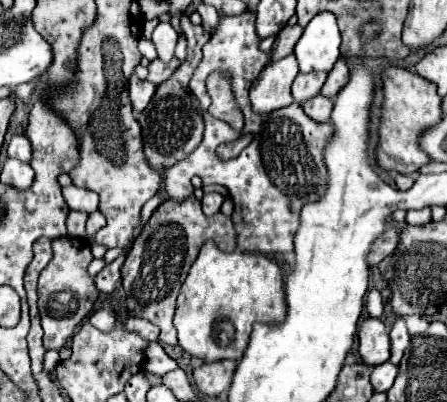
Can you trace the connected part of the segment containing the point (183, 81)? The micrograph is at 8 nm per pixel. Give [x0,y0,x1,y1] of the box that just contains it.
[137,19,209,167]

